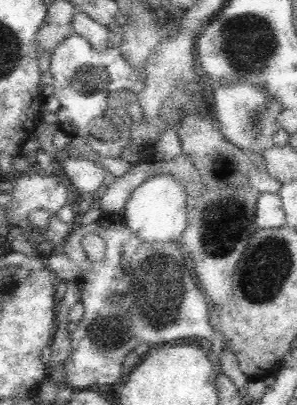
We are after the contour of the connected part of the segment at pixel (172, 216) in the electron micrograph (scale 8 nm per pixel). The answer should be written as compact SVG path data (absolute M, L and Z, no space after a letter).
M171 174L150 176L141 186L137 186L125 204L126 225L145 244L153 242L177 242L187 228L188 194L184 186Z

